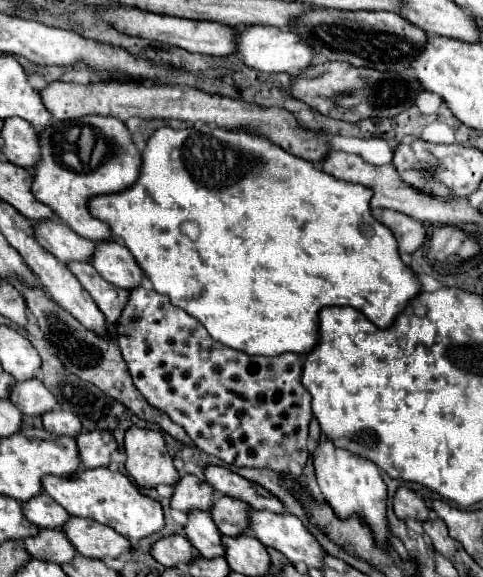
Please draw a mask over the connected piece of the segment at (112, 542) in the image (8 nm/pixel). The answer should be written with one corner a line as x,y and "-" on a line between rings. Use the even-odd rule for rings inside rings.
72,517
64,529
70,543
78,549
80,555
92,557
92,559
120,559
130,553
132,545
126,537
116,533
110,527
104,527
90,519
78,519

